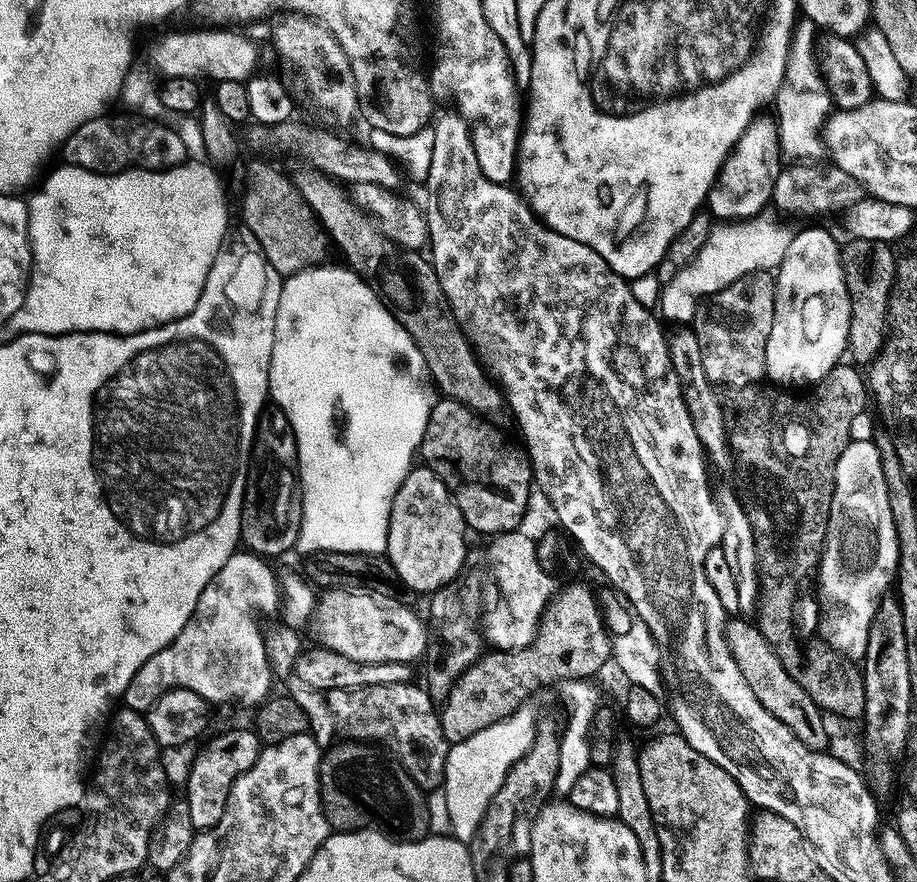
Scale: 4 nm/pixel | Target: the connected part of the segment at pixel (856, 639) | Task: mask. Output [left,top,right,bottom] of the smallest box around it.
[818,439,898,662]

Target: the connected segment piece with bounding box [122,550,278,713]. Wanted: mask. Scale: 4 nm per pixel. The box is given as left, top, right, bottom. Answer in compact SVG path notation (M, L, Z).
M238 550L210 578L210 582L202 590L198 598L198 606L194 606L194 614L182 626L178 638L174 638L154 658L147 660L130 678L130 686L126 686L122 697L122 704L125 708L133 708L135 712L147 713L149 708L154 706L156 699L163 692L171 692L173 688L189 688L198 693L209 702L216 700L237 700L240 704L252 704L256 706L269 695L268 686L274 680L272 668L267 660L266 646L264 645L264 634L261 625L256 625L256 618L252 614L253 608L259 604L272 604L278 600L278 578L271 570L269 564L254 552Z

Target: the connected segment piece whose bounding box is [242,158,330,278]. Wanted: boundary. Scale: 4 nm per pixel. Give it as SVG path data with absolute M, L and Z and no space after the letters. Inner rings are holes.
M256 158L248 168L248 189L244 192L243 227L249 228L258 238L264 257L278 270L282 278L302 272L305 268L320 266L328 256L330 237L314 219L314 213L304 203L299 191L275 168L275 163ZM300 224L300 232L296 232Z

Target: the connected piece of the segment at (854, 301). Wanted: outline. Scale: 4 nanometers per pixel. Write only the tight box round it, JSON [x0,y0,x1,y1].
[840,239,896,365]

